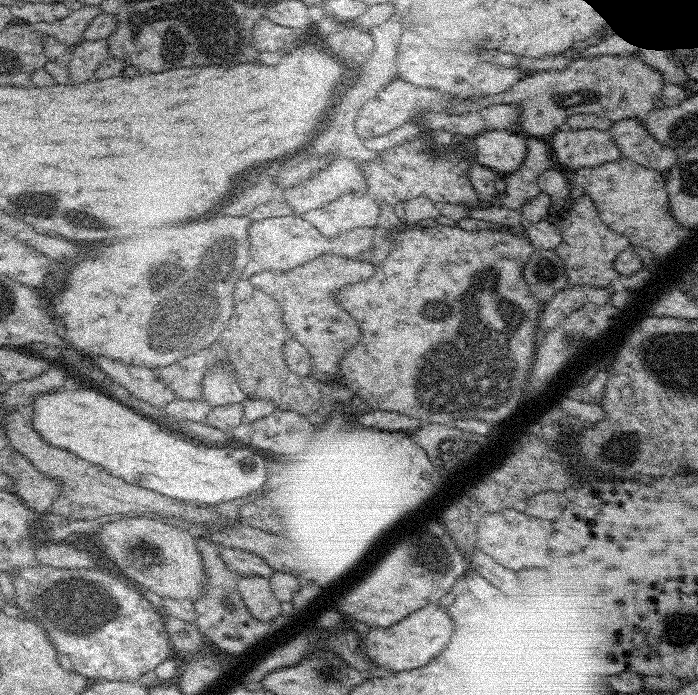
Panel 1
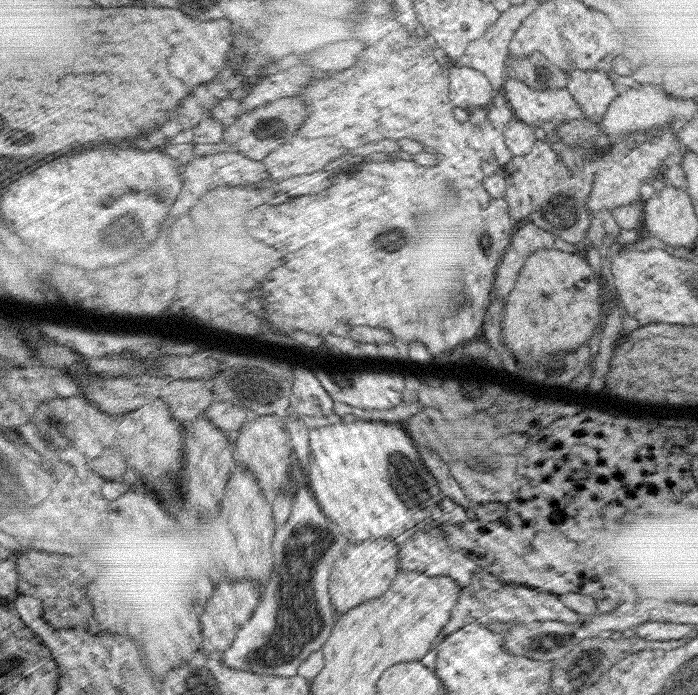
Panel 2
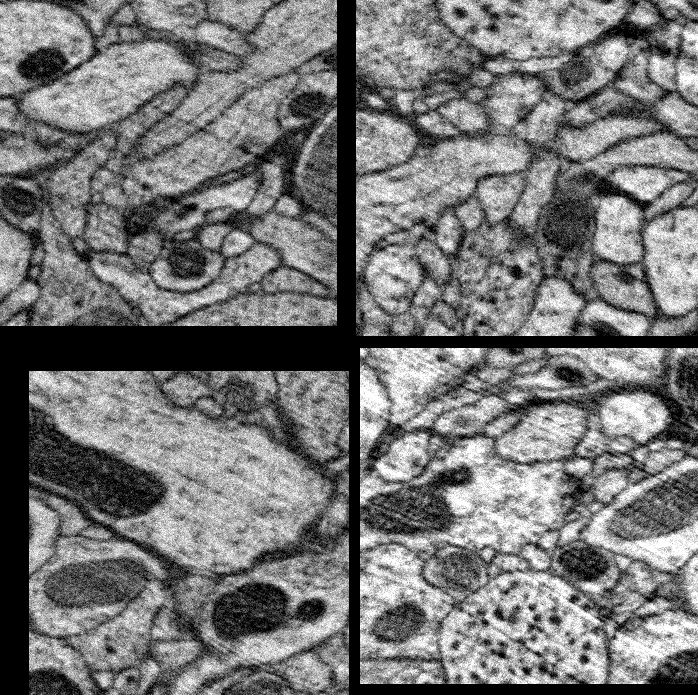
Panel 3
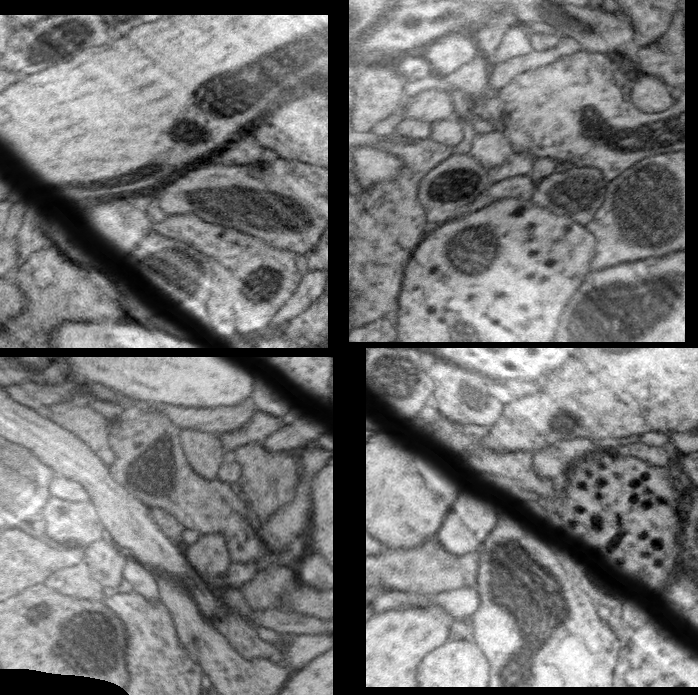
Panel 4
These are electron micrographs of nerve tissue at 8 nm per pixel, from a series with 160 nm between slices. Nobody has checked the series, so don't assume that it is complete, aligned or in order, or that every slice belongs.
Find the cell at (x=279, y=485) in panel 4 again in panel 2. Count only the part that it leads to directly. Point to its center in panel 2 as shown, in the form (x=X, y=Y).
(x=266, y=445)

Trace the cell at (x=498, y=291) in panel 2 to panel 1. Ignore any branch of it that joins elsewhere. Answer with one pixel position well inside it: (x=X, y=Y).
(x=560, y=306)

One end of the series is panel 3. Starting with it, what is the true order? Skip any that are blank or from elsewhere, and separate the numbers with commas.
3, 4, 1, 2

